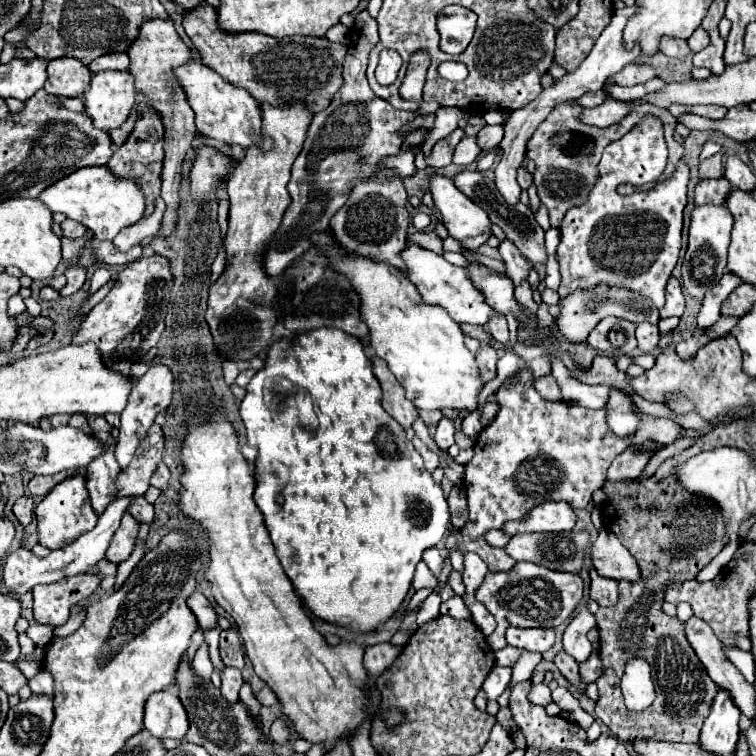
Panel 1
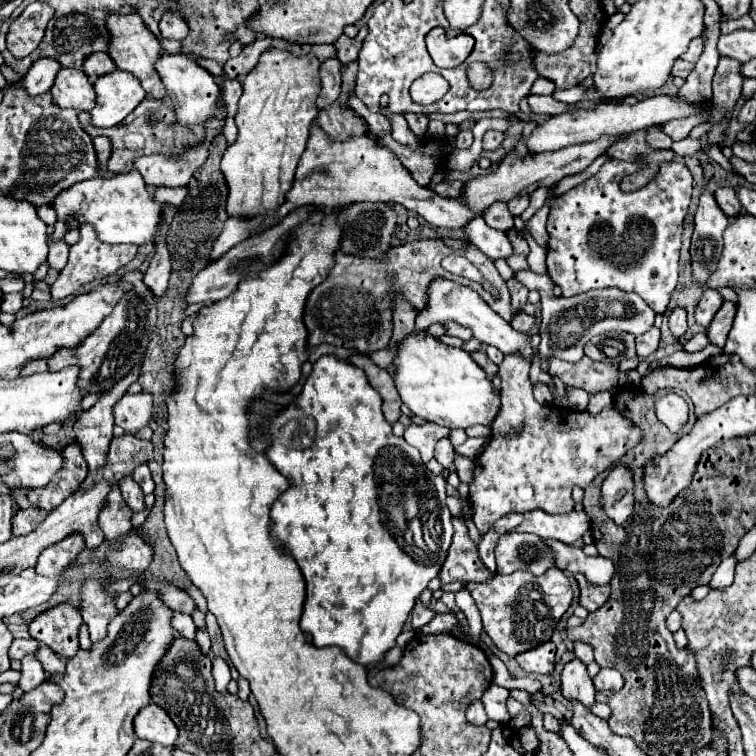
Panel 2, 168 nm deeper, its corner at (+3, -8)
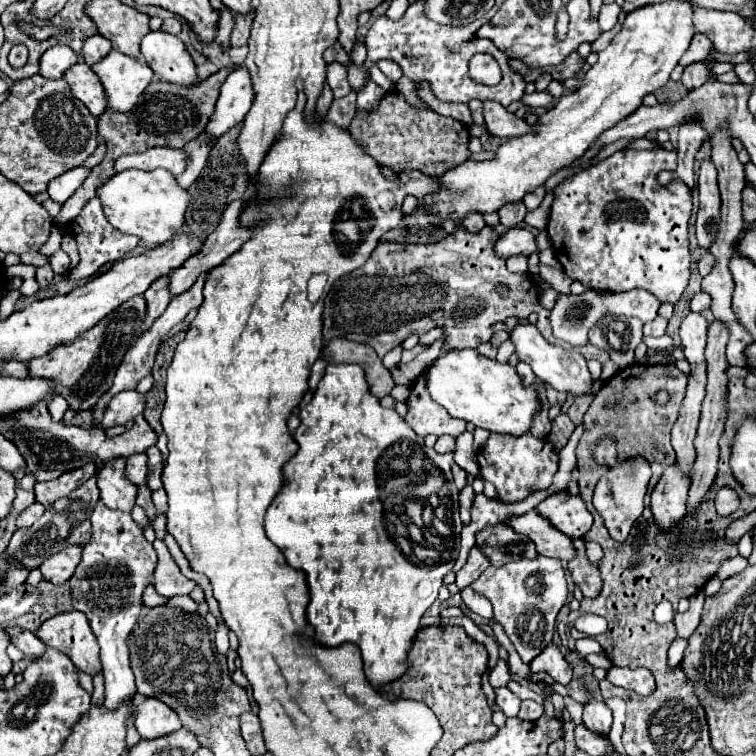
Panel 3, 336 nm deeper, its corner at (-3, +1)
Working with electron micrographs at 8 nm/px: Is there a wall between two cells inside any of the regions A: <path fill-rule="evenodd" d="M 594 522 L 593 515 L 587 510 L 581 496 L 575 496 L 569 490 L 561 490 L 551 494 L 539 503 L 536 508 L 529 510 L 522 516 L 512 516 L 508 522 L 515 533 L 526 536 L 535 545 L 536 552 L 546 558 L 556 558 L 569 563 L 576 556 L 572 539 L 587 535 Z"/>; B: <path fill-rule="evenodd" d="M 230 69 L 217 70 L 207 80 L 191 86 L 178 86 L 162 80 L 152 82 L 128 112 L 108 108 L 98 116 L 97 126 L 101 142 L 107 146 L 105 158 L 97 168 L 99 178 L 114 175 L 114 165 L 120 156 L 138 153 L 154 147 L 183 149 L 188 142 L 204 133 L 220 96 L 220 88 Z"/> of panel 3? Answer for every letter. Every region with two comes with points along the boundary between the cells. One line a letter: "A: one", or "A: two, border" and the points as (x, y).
A: two, border (535, 508), (558, 529), (572, 538)
B: one

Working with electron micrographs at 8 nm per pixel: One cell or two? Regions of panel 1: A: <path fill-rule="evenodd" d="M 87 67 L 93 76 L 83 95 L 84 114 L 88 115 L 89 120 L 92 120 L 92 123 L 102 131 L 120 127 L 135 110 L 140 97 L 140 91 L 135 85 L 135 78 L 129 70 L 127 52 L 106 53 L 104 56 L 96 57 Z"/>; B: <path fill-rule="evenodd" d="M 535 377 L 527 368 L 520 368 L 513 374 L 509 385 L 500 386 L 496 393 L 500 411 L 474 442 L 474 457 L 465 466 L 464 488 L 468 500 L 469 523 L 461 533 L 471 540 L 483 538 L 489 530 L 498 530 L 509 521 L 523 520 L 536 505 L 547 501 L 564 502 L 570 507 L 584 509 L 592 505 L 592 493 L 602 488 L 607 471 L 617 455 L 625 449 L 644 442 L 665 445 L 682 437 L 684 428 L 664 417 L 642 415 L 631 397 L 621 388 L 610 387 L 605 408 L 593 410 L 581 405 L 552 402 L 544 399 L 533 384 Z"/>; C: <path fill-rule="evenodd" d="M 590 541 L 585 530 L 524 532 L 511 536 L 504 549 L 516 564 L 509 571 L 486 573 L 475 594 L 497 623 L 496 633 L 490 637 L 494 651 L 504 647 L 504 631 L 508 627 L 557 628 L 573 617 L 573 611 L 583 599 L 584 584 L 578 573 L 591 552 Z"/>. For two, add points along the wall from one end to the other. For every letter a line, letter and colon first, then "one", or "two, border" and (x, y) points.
A: two, border (128, 70), (105, 69), (96, 71), (93, 74)
B: two, border (605, 408), (607, 425), (617, 436), (623, 437), (633, 433), (642, 415)
C: two, border (516, 562), (528, 560), (535, 564), (542, 564), (549, 568), (577, 574)

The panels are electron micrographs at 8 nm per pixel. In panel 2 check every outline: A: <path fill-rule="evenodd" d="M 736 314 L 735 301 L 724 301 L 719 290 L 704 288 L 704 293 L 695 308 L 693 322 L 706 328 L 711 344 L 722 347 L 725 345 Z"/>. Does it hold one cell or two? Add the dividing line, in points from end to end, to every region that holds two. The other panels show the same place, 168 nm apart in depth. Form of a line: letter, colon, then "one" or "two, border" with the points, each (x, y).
A: two, border (724, 301), (712, 317), (707, 328)

